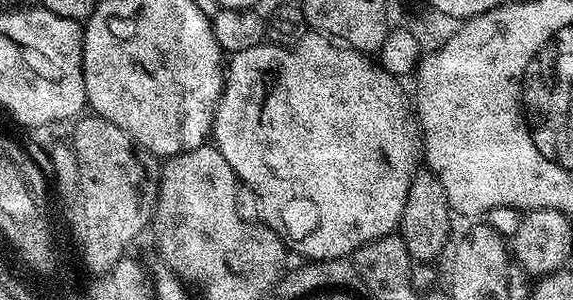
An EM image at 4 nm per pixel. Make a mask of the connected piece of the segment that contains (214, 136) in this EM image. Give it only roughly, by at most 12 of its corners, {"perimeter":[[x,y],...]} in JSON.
{"perimeter":[[309,32],[231,55],[211,141],[304,260],[393,233],[413,99]]}

